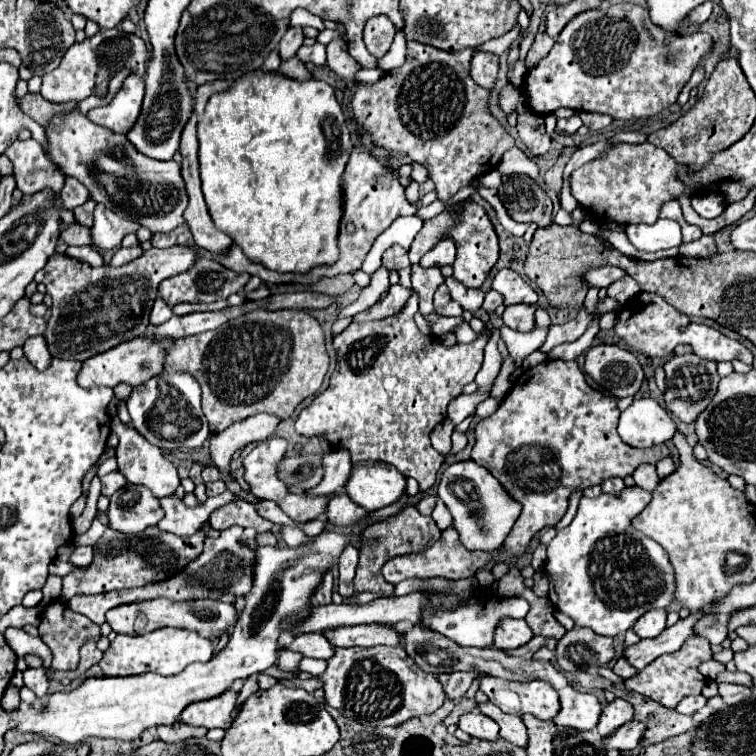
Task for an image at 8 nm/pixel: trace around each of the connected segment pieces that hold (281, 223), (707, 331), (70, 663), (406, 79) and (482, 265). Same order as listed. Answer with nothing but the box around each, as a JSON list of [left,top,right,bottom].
[[198,72,352,274],[614,294,752,364],[38,600,100,672],[352,40,514,200],[410,200,498,288]]

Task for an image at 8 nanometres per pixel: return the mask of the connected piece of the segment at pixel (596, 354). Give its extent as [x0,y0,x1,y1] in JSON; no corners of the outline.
[584,344,644,398]

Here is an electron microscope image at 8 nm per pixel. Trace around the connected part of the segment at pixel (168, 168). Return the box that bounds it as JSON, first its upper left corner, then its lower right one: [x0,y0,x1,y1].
[44,110,186,232]

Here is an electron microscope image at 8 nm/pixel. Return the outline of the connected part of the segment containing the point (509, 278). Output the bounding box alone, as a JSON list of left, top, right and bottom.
[492,270,538,306]

